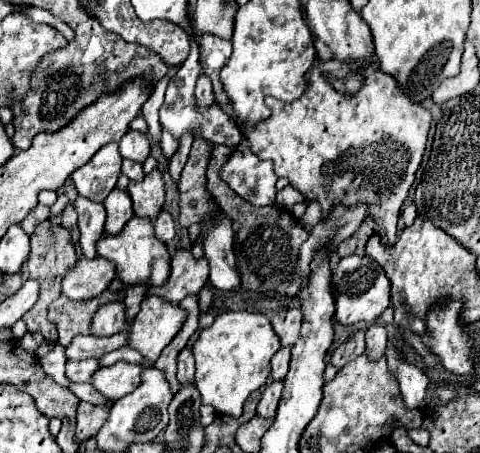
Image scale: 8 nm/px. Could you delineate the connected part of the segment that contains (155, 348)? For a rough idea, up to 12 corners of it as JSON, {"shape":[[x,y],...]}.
{"shape":[[150,295],[128,345],[154,363],[182,329],[186,311]]}

